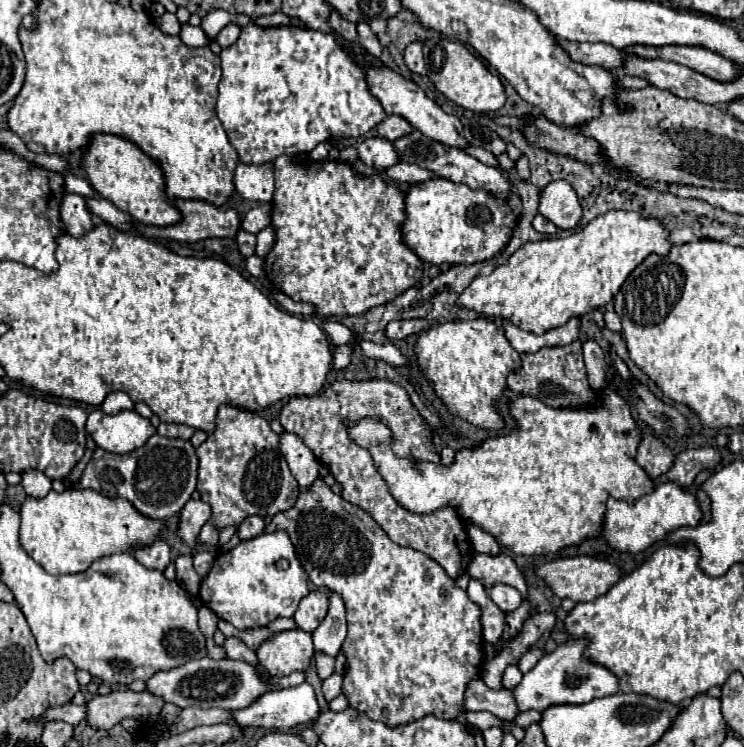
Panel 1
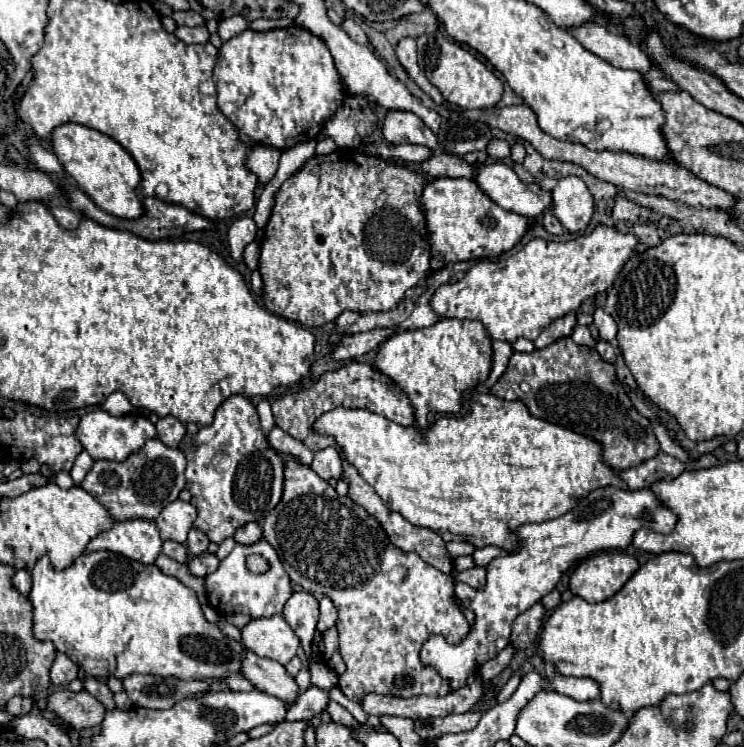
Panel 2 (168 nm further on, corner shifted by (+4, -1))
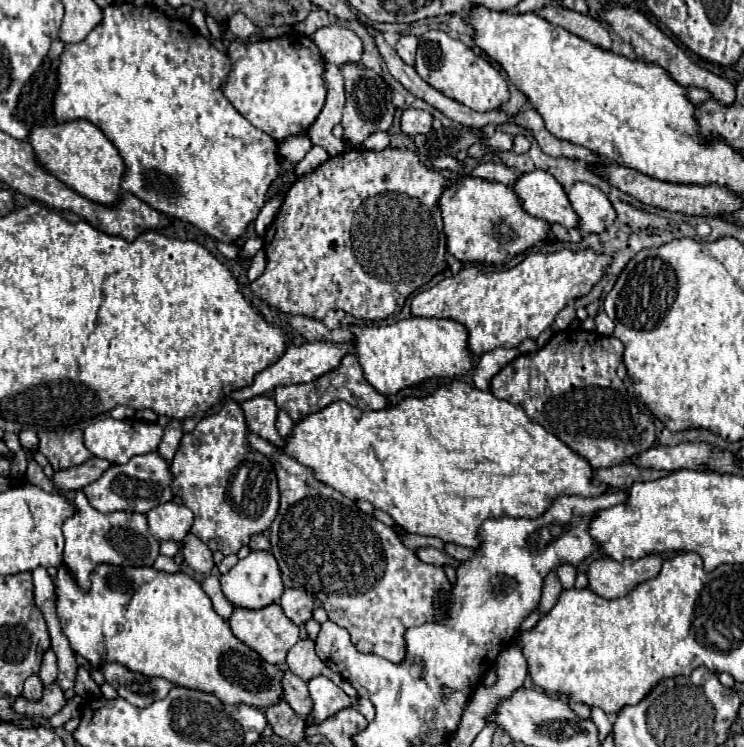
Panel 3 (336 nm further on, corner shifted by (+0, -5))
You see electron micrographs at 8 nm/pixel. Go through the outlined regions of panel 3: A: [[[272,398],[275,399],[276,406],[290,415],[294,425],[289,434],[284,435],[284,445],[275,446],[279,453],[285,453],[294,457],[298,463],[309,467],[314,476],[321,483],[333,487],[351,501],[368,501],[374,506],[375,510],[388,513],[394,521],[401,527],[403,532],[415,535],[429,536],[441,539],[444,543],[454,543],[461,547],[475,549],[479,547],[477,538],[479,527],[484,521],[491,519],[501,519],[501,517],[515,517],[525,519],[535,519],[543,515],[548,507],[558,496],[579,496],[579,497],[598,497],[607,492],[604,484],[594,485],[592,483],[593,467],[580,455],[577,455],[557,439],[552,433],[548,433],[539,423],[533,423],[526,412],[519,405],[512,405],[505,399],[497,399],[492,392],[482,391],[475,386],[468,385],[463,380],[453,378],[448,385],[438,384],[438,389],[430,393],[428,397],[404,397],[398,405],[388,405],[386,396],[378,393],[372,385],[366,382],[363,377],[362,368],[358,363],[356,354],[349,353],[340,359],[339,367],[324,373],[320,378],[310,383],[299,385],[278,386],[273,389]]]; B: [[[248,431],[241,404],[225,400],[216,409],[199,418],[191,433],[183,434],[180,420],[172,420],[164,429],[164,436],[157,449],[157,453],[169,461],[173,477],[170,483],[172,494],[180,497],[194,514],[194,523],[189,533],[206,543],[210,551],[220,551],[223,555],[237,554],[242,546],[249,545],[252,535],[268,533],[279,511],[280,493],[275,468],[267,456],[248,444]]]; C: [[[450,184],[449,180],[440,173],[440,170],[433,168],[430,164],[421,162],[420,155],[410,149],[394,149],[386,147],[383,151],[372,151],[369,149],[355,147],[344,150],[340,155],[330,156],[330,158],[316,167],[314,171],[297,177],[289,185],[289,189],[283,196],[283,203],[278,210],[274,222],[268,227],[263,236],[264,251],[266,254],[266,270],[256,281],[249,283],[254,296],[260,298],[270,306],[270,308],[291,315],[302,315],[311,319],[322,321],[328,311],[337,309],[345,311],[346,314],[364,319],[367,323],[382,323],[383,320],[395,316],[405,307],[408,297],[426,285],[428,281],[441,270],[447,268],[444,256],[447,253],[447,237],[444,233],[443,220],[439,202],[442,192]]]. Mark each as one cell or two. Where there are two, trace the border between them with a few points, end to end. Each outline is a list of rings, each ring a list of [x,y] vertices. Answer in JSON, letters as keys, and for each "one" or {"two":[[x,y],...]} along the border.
{"A":{"two":[[389,405],[379,409],[363,410],[346,400],[336,400],[295,422]]},"B":{"two":[[183,434],[178,448],[171,461]]},"C":"one"}

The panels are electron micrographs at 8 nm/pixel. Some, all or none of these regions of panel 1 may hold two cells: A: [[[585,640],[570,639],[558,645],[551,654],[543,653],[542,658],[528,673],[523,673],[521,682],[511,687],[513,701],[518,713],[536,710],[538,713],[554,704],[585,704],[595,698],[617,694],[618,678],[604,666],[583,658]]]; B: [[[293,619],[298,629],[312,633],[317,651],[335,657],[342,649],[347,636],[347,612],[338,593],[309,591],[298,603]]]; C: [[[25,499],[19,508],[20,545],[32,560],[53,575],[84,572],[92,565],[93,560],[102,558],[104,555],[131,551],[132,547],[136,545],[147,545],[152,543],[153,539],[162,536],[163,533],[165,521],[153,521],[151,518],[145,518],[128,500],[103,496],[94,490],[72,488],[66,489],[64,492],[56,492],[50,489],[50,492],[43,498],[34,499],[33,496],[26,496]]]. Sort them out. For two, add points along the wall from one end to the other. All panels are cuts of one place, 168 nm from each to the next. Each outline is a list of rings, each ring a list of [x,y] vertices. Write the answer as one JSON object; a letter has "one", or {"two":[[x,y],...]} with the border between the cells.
{"A":"one","B":{"two":[[328,592],[327,611],[313,632]]},"C":"one"}

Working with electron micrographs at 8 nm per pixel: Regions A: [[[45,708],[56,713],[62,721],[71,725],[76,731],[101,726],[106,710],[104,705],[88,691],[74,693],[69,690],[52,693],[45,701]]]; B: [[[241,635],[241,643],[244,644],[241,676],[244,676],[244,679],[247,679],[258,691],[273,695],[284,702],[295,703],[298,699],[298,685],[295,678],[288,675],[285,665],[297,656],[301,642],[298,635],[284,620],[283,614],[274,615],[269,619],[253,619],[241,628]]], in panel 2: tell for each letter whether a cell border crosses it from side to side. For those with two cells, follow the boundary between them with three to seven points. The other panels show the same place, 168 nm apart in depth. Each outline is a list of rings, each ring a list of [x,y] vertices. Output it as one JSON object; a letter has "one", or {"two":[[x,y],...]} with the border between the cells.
{"A":"one","B":{"two":[[244,648],[248,648],[259,656],[277,660],[284,666]]}}

